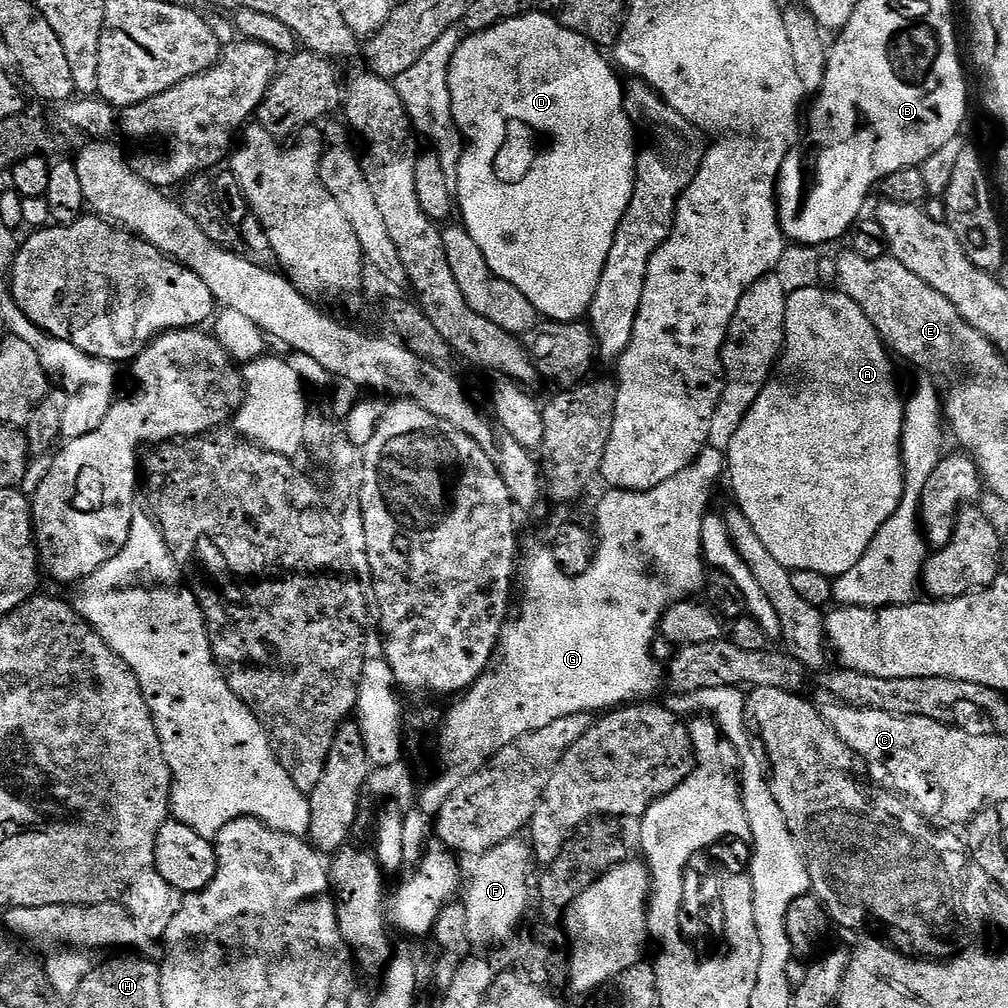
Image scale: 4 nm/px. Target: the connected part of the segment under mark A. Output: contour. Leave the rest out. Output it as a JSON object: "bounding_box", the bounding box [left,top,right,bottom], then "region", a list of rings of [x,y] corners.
{"bounding_box":[726,286,905,578],"region":[[[824,286],[799,289],[788,298],[785,314],[785,336],[782,355],[778,367],[768,384],[758,394],[757,400],[742,418],[737,433],[734,434],[726,451],[726,476],[732,479],[732,492],[736,495],[735,507],[746,514],[746,522],[754,526],[754,534],[770,550],[777,562],[782,562],[792,572],[798,570],[818,570],[818,574],[835,578],[846,574],[858,563],[869,546],[874,534],[897,508],[903,494],[903,458],[901,440],[903,438],[905,401],[900,401],[900,392],[896,389],[896,372],[892,369],[893,357],[881,340],[878,330],[866,318],[866,314],[842,290],[827,292]]]}

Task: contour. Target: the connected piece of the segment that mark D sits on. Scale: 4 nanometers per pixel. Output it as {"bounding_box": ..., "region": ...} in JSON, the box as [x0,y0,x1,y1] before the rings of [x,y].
{"bounding_box":[448,10,638,320],"region":[[[539,10],[529,11],[527,16],[507,20],[487,28],[485,32],[473,32],[465,37],[464,41],[456,44],[456,53],[450,57],[448,66],[454,122],[466,141],[464,153],[455,165],[456,172],[454,168],[454,200],[458,205],[458,216],[460,212],[464,219],[461,220],[462,227],[470,234],[470,238],[474,238],[474,242],[478,242],[478,250],[482,250],[482,258],[486,258],[493,277],[510,282],[510,286],[518,286],[518,290],[522,290],[522,294],[526,294],[526,298],[534,302],[541,317],[549,320],[580,320],[592,305],[598,282],[602,278],[604,263],[610,254],[610,246],[636,186],[638,147],[636,148],[636,136],[632,133],[634,120],[626,107],[625,85],[620,85],[620,80],[616,77],[617,69],[610,60],[608,65],[608,60],[604,57],[607,55],[597,45],[591,44],[577,32],[571,32],[555,15]]]}

